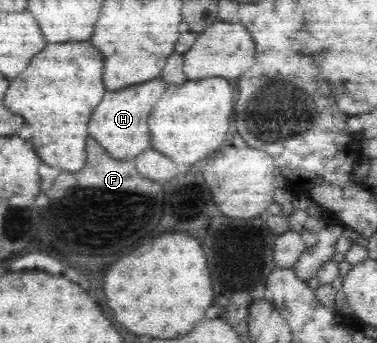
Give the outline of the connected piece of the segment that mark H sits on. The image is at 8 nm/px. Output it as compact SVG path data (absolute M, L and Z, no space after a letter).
M156 78L139 84L128 86L120 91L106 93L102 103L96 107L88 131L90 137L94 137L114 159L126 160L126 157L136 157L144 149L150 147L150 135L148 135L148 115L166 91L166 82L163 79Z

